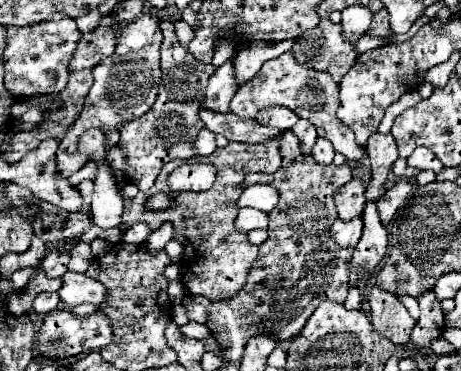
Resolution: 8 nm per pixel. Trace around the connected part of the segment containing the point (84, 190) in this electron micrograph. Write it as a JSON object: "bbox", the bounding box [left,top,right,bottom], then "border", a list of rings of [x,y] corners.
{"bbox":[77,181,93,215],"border":[[[83,181],[77,189],[83,195],[83,209],[81,209],[81,213],[89,215],[89,211],[91,211],[91,195],[93,195],[93,183],[91,181]]]}

